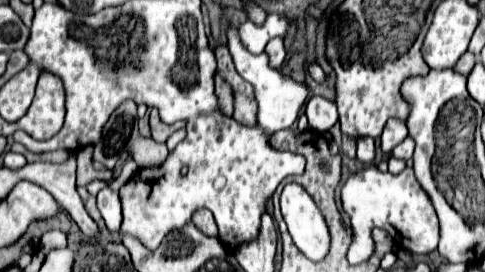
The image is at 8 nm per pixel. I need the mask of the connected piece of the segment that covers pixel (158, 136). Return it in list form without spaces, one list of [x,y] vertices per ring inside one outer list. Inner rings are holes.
[[[152,109],[150,111],[150,129],[152,129],[152,139],[158,143],[164,143],[176,129],[180,129],[182,123],[174,123],[174,125],[164,125],[158,117],[158,111]]]

